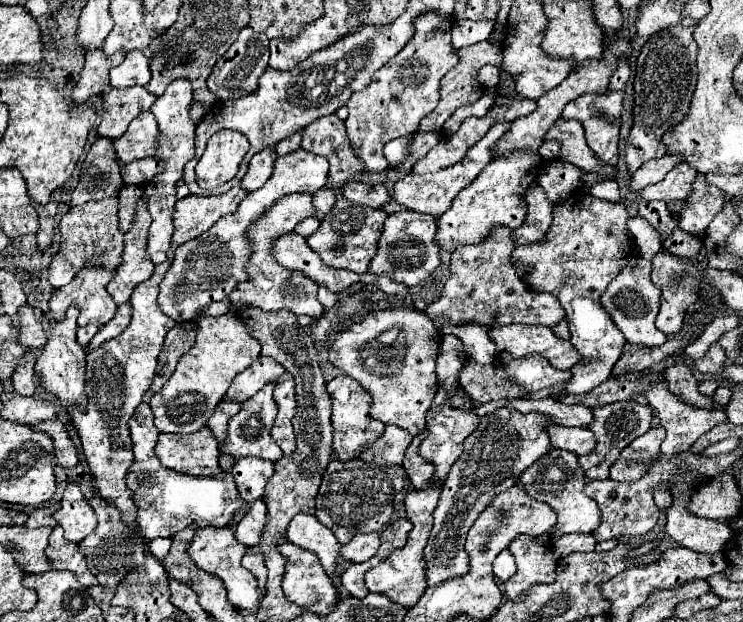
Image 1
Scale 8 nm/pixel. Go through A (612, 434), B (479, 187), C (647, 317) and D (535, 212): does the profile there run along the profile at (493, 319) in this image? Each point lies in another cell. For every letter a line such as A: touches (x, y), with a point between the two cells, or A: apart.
A: apart
B: touches (484, 238)
C: apart
D: touches (513, 238)

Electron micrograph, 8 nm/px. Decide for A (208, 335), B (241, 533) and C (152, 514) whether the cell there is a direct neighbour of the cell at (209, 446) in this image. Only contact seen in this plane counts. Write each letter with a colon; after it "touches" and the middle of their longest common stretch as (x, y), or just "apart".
A: touches (184, 433)
B: apart
C: touches (178, 471)

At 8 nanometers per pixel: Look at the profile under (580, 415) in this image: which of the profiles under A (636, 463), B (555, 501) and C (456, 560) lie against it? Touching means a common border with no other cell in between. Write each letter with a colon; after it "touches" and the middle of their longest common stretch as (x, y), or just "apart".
A: apart
B: apart
C: touches (529, 413)

